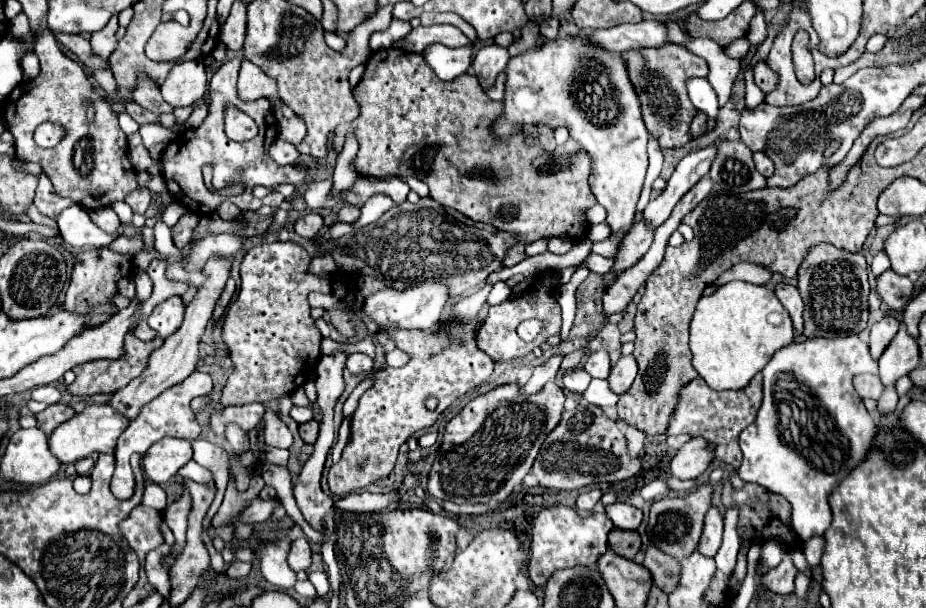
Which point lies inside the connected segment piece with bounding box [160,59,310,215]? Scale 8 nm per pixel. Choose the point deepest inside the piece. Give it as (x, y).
(208, 145)

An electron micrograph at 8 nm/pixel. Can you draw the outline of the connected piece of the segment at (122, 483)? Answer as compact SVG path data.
M194 371L182 383L166 389L154 401L150 401L148 405L144 405L144 409L140 411L140 415L134 421L130 421L130 425L126 427L126 431L118 437L116 451L114 451L116 471L114 471L114 477L112 477L112 493L118 499L128 499L134 493L134 477L132 477L132 469L130 469L130 463L128 463L128 459L130 459L132 453L144 455L150 449L150 445L154 445L156 441L160 441L164 437L178 437L178 439L188 439L188 441L198 439L198 435L200 435L202 429L196 423L196 417L194 417L194 413L190 409L190 401L194 397L198 397L198 395L208 395L212 391L212 387L214 387L212 385L212 377L208 373Z

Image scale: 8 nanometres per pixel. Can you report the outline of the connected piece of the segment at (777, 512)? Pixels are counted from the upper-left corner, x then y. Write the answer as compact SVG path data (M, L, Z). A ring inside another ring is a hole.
M724 481L722 503L724 503L724 507L732 507L732 505L740 507L738 529L740 529L740 533L746 533L750 539L762 539L762 541L778 539L786 545L792 545L792 541L796 541L796 533L790 525L790 505L788 505L788 501L784 501L784 497L780 497L756 483L746 483L742 489L732 489L730 483Z

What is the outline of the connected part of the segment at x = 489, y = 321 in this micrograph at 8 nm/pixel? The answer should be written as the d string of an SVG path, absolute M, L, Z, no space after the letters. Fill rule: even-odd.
M544 273L544 275L538 275L536 281L532 281L532 285L530 285L530 289L528 289L528 293L524 297L506 299L500 305L492 305L490 311L488 311L486 321L482 323L482 327L480 327L480 331L476 335L478 347L484 353L488 353L494 361L512 361L512 359L528 357L528 353L532 353L534 347L546 343L548 337L560 333L562 313L560 313L560 303L558 303L558 299L554 295L556 295L556 285L552 283L552 273ZM532 317L542 319L544 321L544 329L532 343L524 343L518 337L516 327L518 327L520 321L526 321L526 319L532 319Z

